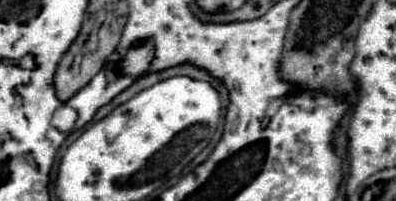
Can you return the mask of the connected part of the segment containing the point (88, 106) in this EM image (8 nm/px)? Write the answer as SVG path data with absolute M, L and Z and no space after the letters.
M100 70L96 74L96 80L90 80L82 90L78 90L70 102L66 102L68 106L72 106L78 112L78 120L76 120L76 128L82 128L84 124L88 124L96 110L104 104L108 104L116 94L120 94L122 90L126 90L132 84L132 76L114 76L112 80L108 80L108 76Z

